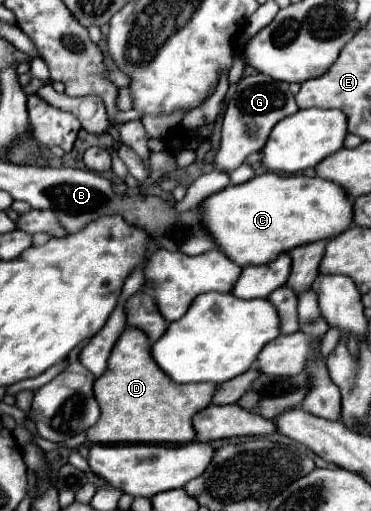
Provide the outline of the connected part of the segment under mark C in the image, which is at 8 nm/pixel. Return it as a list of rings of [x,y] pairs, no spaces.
[[[267,172],[245,184],[215,192],[203,200],[203,224],[219,240],[219,248],[239,266],[267,264],[293,248],[331,240],[353,224],[353,198],[335,182],[319,176],[277,176]]]

